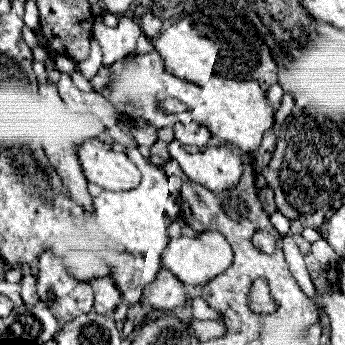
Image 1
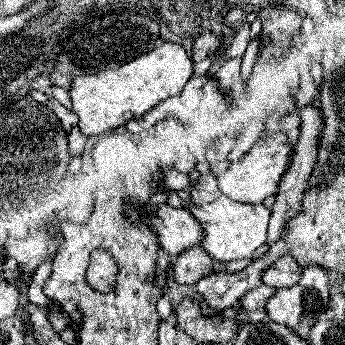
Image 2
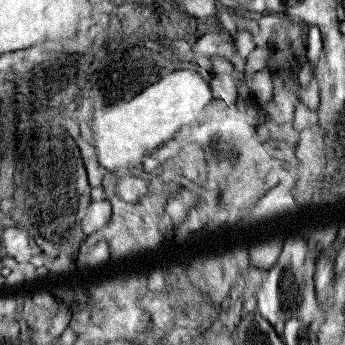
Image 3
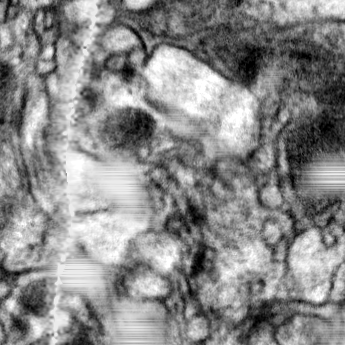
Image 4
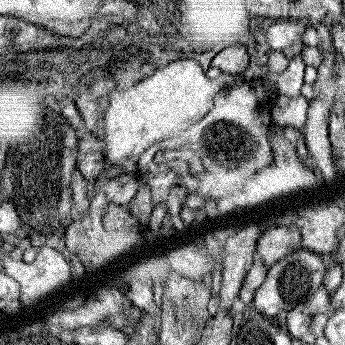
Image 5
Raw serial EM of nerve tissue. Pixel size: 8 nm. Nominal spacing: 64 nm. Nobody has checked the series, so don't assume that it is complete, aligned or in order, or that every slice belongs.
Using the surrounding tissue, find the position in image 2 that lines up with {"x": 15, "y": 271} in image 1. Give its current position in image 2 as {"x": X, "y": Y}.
{"x": 344, "y": 280}

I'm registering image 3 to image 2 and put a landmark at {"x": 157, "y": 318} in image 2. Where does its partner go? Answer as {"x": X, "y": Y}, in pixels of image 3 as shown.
{"x": 148, "y": 296}

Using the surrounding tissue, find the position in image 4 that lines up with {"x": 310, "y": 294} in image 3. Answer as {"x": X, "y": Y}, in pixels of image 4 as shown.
{"x": 14, "y": 294}

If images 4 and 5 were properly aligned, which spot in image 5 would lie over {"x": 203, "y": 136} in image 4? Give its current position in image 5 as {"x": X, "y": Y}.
{"x": 155, "y": 144}

